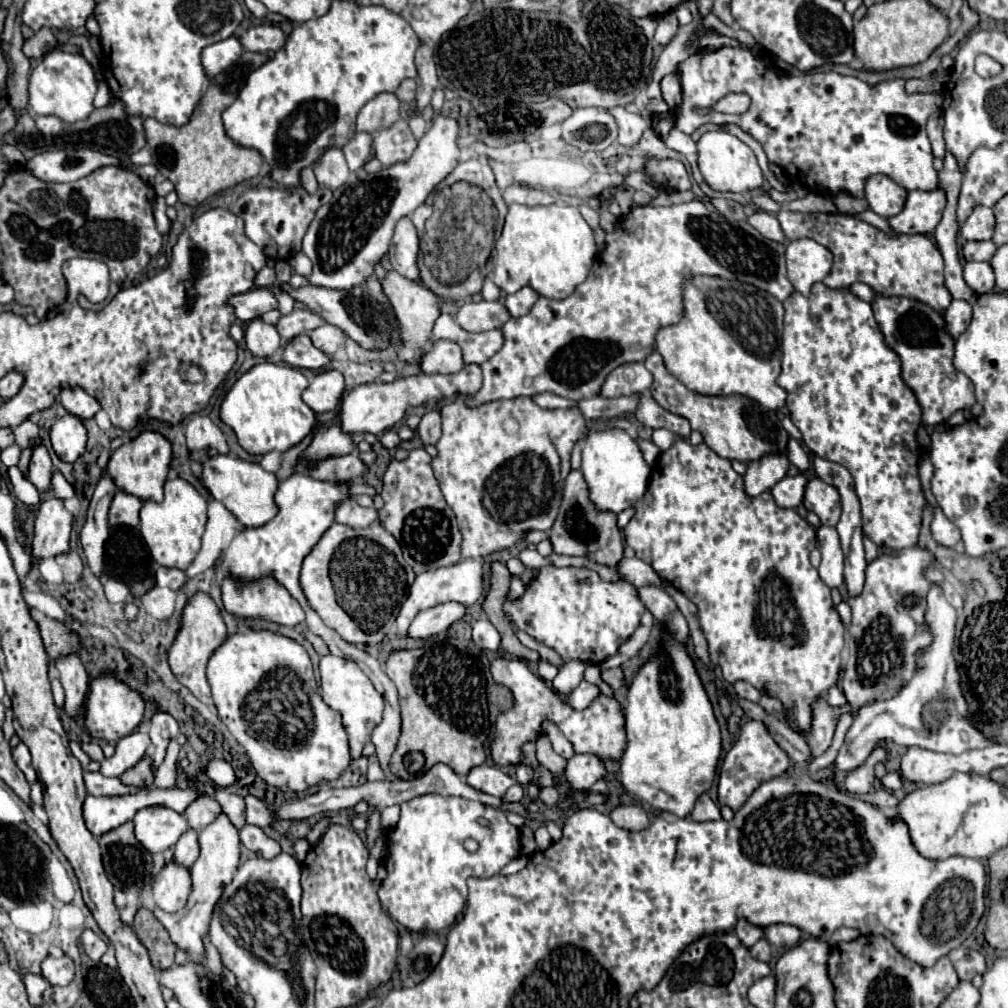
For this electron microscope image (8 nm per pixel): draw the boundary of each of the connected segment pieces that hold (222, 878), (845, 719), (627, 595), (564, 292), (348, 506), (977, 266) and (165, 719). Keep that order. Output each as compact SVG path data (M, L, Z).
M225 814L217 816L213 824L209 824L205 830L199 832L199 844L201 844L201 854L197 862L191 868L191 878L193 878L193 892L187 902L187 906L179 912L161 912L157 906L153 908L153 914L161 920L161 924L167 928L171 934L171 940L175 946L183 952L187 952L187 958L197 964L205 964L205 946L203 938L209 932L213 908L223 894L223 888L233 880L233 874L239 864L239 852L241 852L241 842L239 842L239 832L237 828L229 822Z
M919 546L881 554L867 564L863 592L859 596L847 598L853 610L853 618L847 630L849 658L845 662L847 672L843 670L843 692L851 706L851 712L839 718L831 748L811 762L809 774L817 772L819 768L829 768L835 762L855 710L869 702L889 700L891 696L897 696L899 688L903 688L903 684L907 684L907 680L915 676L917 652L931 644L931 632L927 632L927 624L923 624L923 616L927 612L925 596L931 586L925 578L925 570L933 568L935 564L935 556Z
M557 566L541 568L523 598L505 602L505 614L515 628L557 650L565 662L577 658L593 664L601 664L617 652L639 626L643 610L637 590L629 582L609 584L603 582L595 570Z
M511 204L505 216L503 232L495 244L493 282L513 294L523 286L551 300L567 298L589 274L597 258L593 230L577 208L565 204L523 206Z
M353 498L343 500L337 508L337 514L335 514L335 522L351 526L351 528L365 528L375 520L377 520L377 510L363 508Z
M967 262L963 276L975 294L985 294L995 288L995 274L989 262Z
M155 712L155 716L151 718L151 724L149 724L149 736L151 736L151 742L155 746L155 758L153 758L153 766L151 766L153 772L163 762L169 740L175 738L177 734L179 734L177 720L167 712Z

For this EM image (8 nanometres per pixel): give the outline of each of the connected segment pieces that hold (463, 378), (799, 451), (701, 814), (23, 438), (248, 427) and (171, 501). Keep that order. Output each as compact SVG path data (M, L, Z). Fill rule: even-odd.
M467 364L457 374L413 374L413 376L399 376L393 382L371 382L361 384L349 390L341 402L341 426L345 432L371 432L381 436L387 428L395 426L403 416L407 406L421 406L431 400L443 400L451 396L467 396L481 388L483 374L477 364Z
M789 436L789 444L787 444L787 454L789 454L789 460L791 460L791 464L795 464L801 472L807 472L807 468L809 468L809 458L807 458L807 452L803 450L803 446L795 440L795 438L791 438Z
M701 794L695 802L695 808L691 812L691 818L695 822L707 822L707 820L721 820L721 814L719 814L719 806L707 796L707 794Z
M31 420L21 422L13 432L15 432L17 444L19 444L21 448L27 448L27 446L35 444L35 440L39 438L39 428L37 428L37 424L33 424Z
M261 362L245 372L227 392L221 404L221 420L235 430L239 444L249 454L267 454L273 450L287 452L297 446L315 424L315 412L301 400L305 388L307 378L299 368Z
M183 478L165 482L163 502L147 500L141 508L141 536L149 546L153 561L167 568L187 570L201 548L201 536L207 524L207 502L205 498Z

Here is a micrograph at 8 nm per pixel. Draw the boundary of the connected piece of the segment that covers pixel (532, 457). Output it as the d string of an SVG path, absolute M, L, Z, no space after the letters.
M531 398L497 400L479 408L467 408L465 402L441 406L443 436L433 470L463 536L461 558L487 556L512 547L531 530L551 529L563 496L561 478L571 471L573 447L585 430L585 418L575 409L556 413L539 408Z

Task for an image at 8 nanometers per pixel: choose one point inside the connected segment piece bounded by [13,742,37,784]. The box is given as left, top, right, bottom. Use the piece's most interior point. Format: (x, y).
(21, 754)

